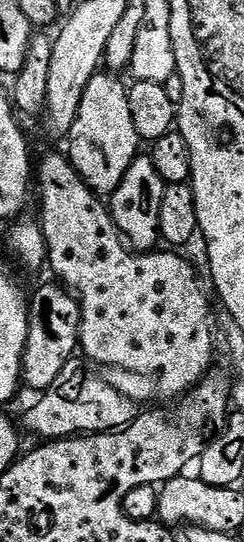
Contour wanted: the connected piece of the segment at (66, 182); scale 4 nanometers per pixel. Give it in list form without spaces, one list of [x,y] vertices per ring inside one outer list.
[[[68,155],[61,156],[45,156],[35,168],[35,184],[41,187],[41,213],[39,219],[41,221],[41,229],[45,235],[45,244],[49,247],[49,255],[47,257],[48,267],[53,267],[53,272],[58,281],[64,287],[68,288],[74,296],[77,297],[81,306],[81,338],[79,341],[80,351],[86,352],[91,359],[97,364],[106,364],[109,368],[122,368],[125,372],[134,372],[137,376],[157,376],[157,388],[165,396],[174,396],[180,398],[201,383],[206,376],[210,375],[213,364],[213,334],[215,335],[215,312],[209,309],[209,304],[205,301],[205,292],[201,289],[201,280],[197,277],[197,272],[184,260],[181,256],[176,256],[176,251],[165,250],[169,252],[161,252],[162,250],[154,250],[152,252],[138,252],[127,243],[121,231],[118,230],[117,224],[113,221],[113,213],[110,205],[105,204],[98,193],[93,192],[87,186],[87,182],[83,182],[83,178],[75,170],[75,166],[69,160]]]

